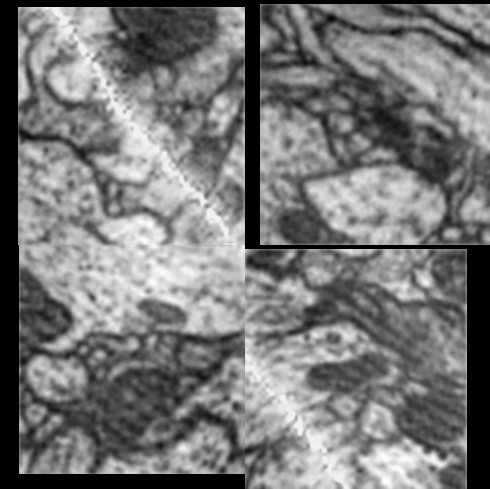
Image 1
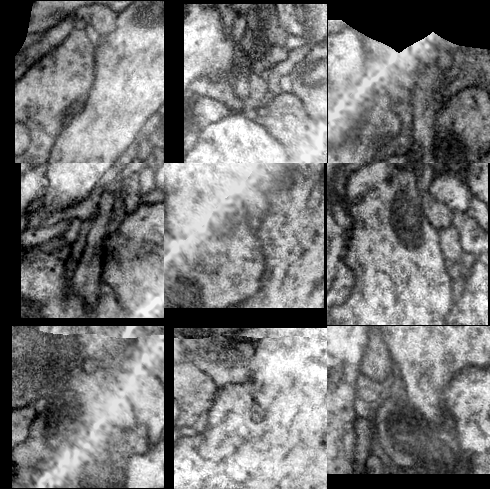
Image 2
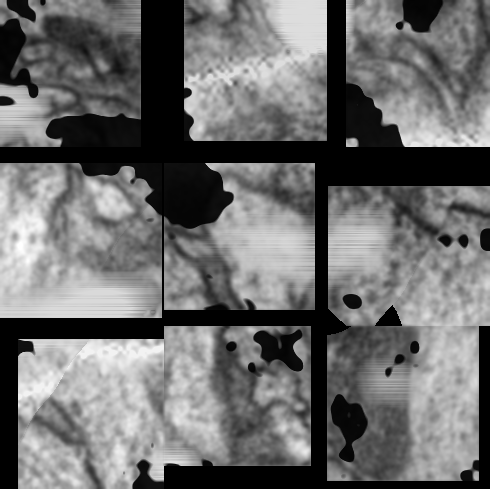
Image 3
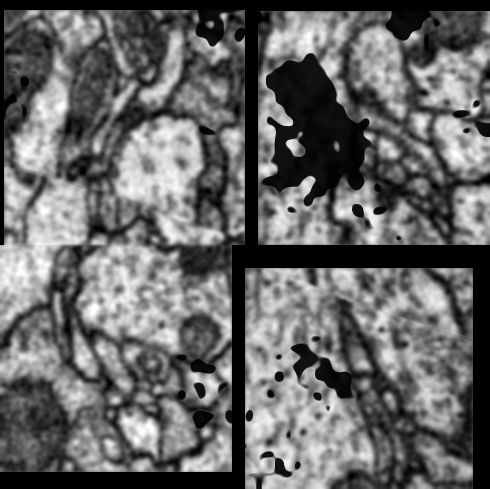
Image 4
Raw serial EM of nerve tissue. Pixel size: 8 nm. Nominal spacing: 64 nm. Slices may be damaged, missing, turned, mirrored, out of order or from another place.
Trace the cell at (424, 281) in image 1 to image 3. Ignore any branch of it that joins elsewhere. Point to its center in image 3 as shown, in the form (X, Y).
(280, 387)

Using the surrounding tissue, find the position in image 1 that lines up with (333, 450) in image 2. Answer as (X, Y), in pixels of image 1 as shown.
(101, 319)

